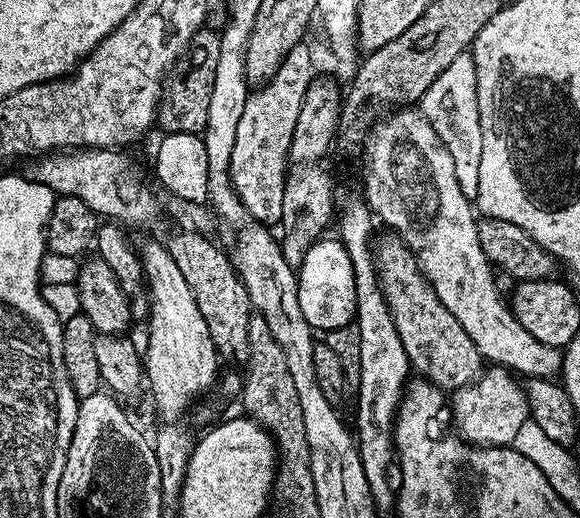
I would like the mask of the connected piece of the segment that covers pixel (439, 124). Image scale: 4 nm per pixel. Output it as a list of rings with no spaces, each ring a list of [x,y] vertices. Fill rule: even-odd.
[[[468,51],[459,54],[435,82],[421,96],[419,111],[431,122],[435,134],[443,142],[451,162],[455,162],[455,179],[459,181],[459,190],[470,202],[476,201],[479,190],[479,162],[483,158],[483,126],[479,124],[479,90],[475,62]]]

